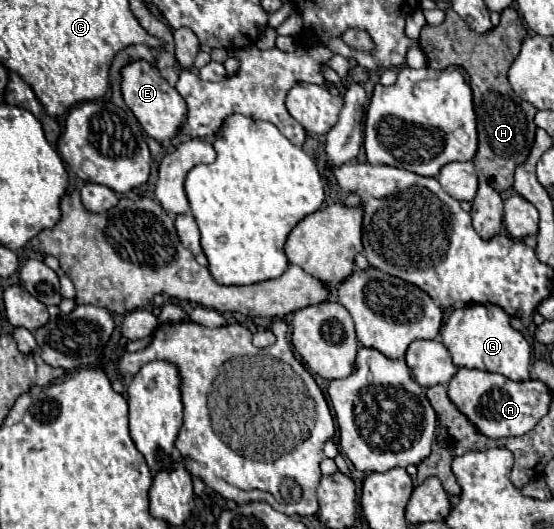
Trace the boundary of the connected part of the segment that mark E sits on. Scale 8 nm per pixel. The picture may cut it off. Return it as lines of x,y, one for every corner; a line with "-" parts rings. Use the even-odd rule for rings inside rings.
138,60
138,62
132,62
128,64
124,70
122,70
122,96
124,96
124,102
128,104
128,108
134,112
134,116
138,118
138,122
142,124
144,132
158,140
158,142
164,142
164,140
172,140
176,136
176,132
180,130
184,118
186,118
186,104
184,104
184,98
176,92
176,88
172,88
162,76
160,72
156,70
156,66
144,62
144,60

